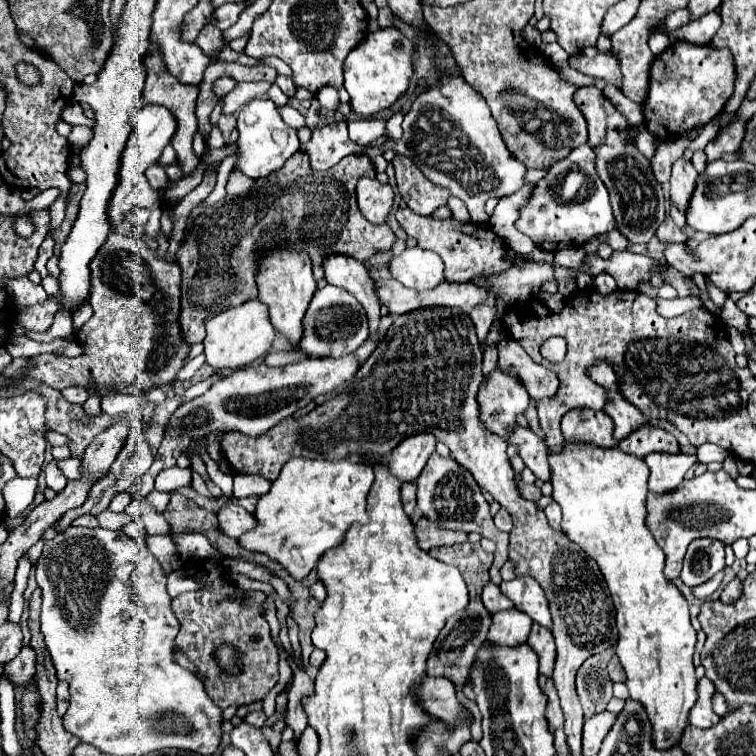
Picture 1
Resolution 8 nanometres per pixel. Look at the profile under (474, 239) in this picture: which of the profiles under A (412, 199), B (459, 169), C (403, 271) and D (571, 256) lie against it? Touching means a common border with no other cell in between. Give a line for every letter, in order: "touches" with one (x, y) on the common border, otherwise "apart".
A: touches (417, 212)
B: touches (478, 223)
C: touches (438, 256)
D: apart

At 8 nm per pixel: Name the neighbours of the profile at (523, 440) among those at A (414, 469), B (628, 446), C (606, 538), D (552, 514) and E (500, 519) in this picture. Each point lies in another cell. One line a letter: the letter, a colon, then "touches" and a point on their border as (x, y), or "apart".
A: apart
B: apart
C: touches (550, 467)
D: apart
E: apart

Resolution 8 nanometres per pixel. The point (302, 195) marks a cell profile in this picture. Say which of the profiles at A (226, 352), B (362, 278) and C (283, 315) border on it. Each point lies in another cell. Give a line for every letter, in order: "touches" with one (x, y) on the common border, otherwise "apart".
A: touches (221, 312)
B: touches (339, 255)
C: touches (309, 259)

